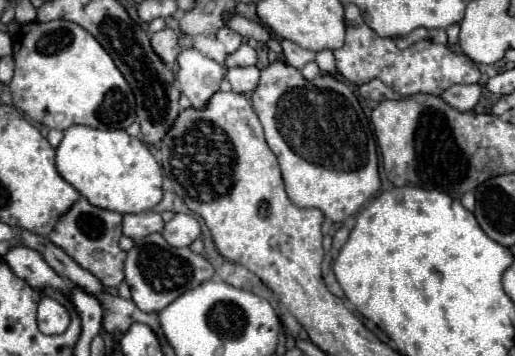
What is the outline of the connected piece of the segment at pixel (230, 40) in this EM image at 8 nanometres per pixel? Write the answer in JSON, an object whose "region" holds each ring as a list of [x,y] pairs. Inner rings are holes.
{"region":[[[223,27],[219,33],[217,33],[217,39],[225,45],[225,49],[227,49],[227,53],[235,53],[237,49],[239,49],[239,45],[241,45],[241,35],[239,33],[235,33],[233,29],[229,29],[229,27]]]}

